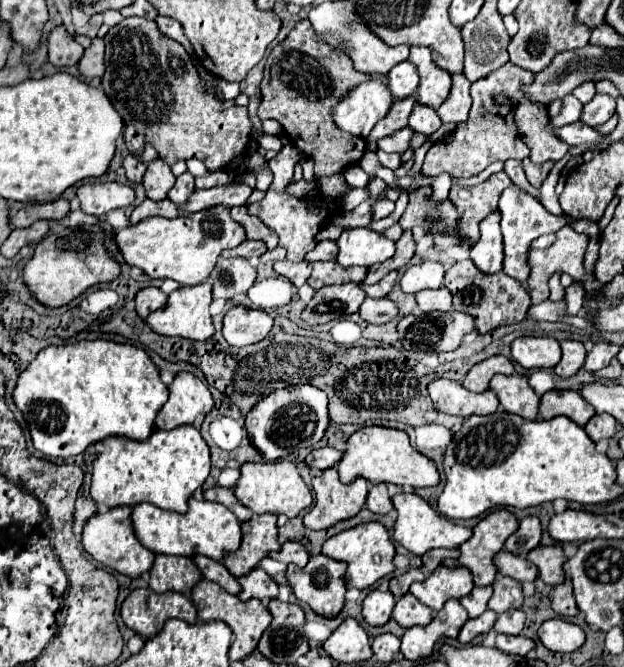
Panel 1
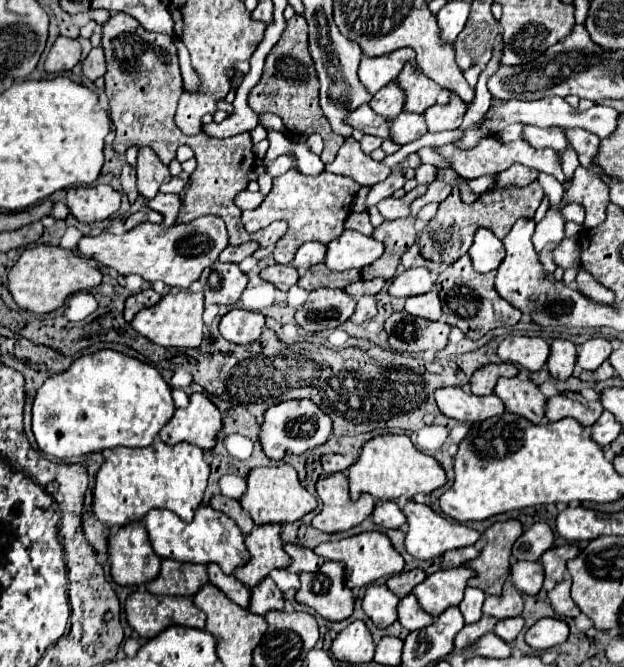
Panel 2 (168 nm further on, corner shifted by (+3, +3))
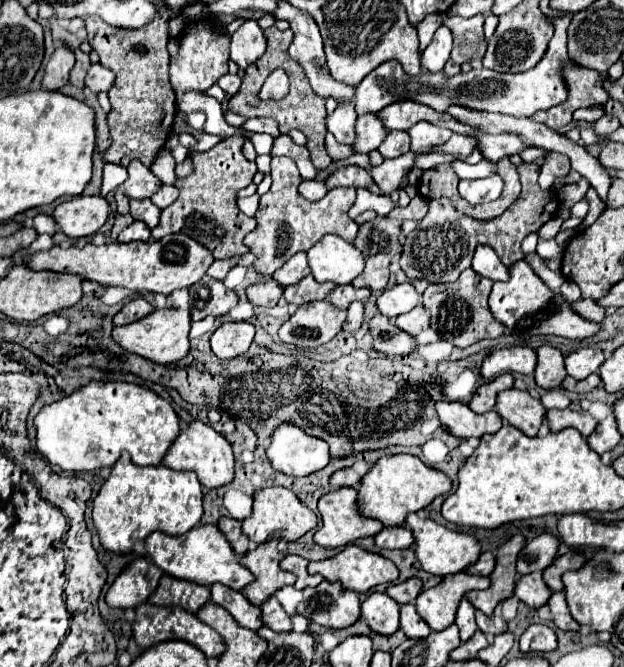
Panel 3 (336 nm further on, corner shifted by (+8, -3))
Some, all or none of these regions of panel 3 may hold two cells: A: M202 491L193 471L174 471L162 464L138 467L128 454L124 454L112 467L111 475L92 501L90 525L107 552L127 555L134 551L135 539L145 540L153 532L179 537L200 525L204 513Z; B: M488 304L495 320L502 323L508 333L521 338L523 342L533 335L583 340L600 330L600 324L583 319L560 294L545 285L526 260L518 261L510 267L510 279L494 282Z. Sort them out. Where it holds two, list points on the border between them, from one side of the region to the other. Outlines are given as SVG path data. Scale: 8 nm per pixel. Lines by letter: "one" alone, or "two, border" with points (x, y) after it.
A: one
B: one

